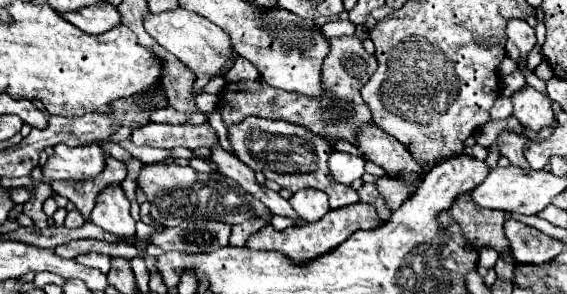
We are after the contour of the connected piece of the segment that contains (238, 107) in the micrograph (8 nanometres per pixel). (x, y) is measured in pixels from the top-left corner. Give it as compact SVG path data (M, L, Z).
M342 36L342 38L330 38L330 54L326 56L322 64L322 82L326 88L324 98L306 98L294 92L278 90L268 86L264 80L256 82L238 82L238 84L226 84L220 92L218 110L222 112L222 118L228 124L240 122L250 114L272 118L272 120L286 120L292 124L306 126L314 134L332 140L332 138L344 138L352 142L354 130L360 124L372 122L370 110L366 102L360 96L360 88L368 82L368 78L376 72L378 64L372 54L368 54L362 46L362 42L356 36Z

